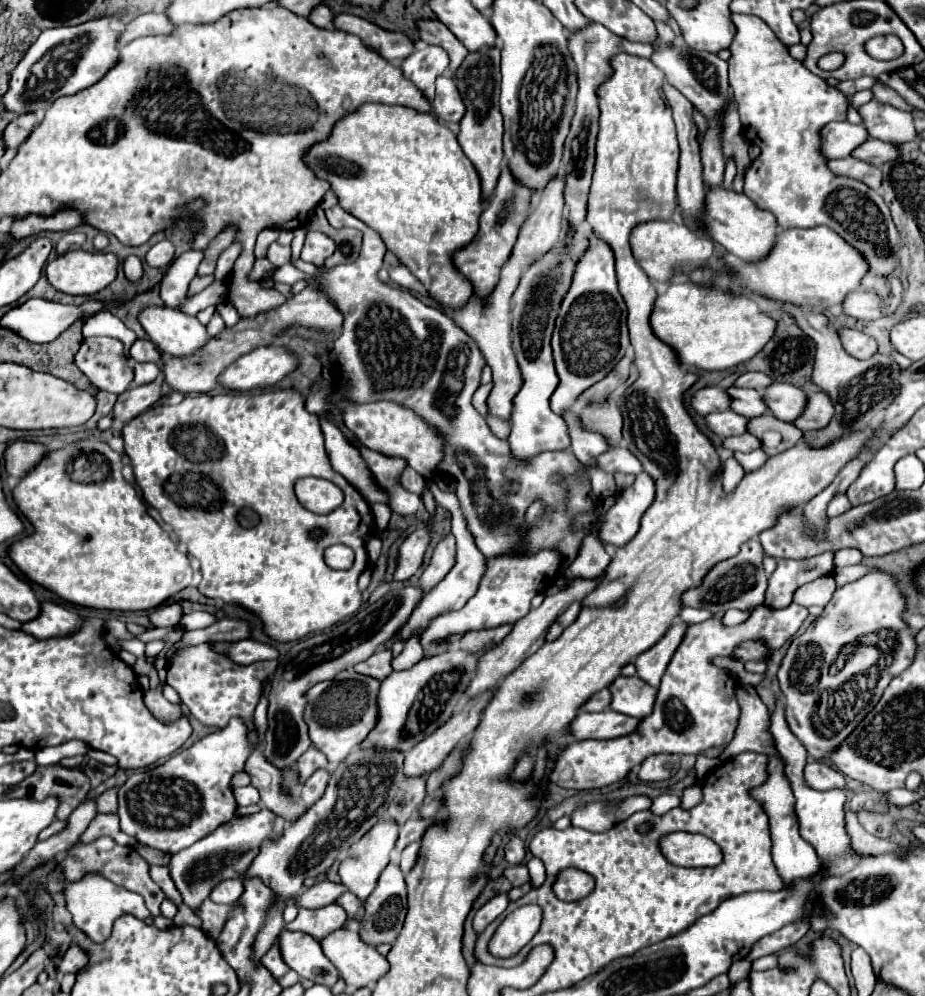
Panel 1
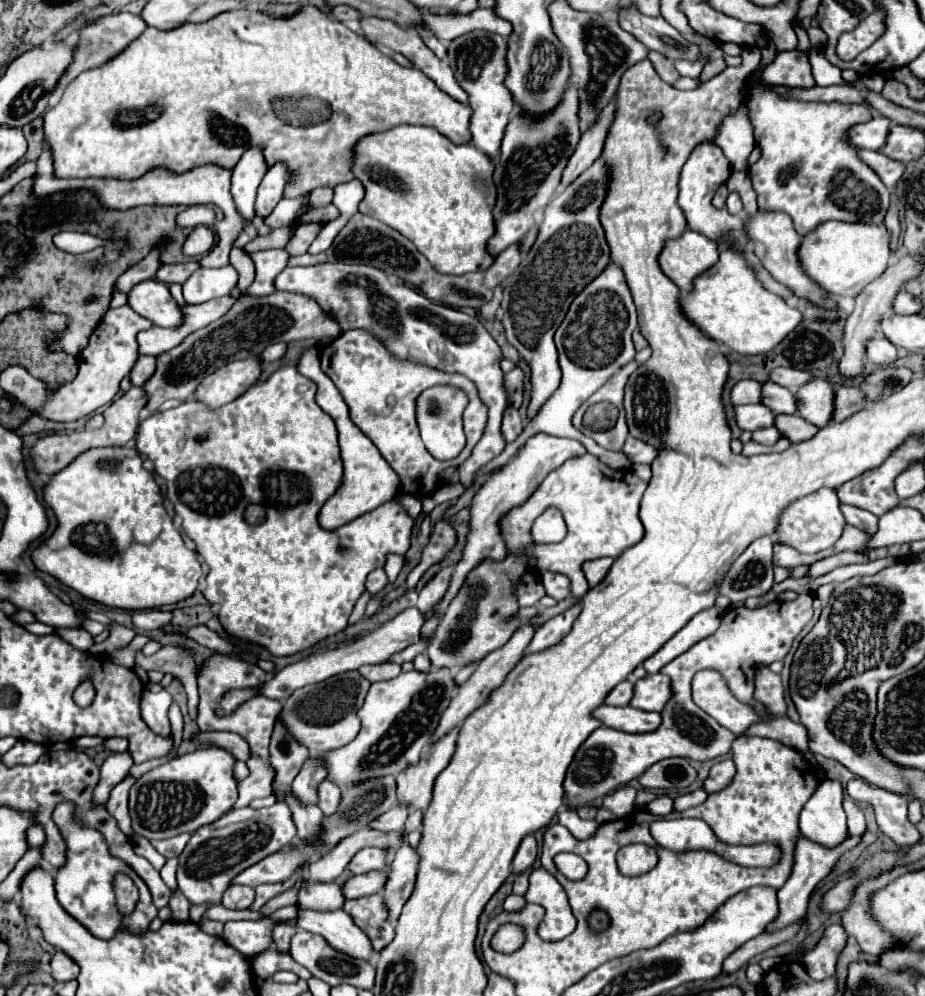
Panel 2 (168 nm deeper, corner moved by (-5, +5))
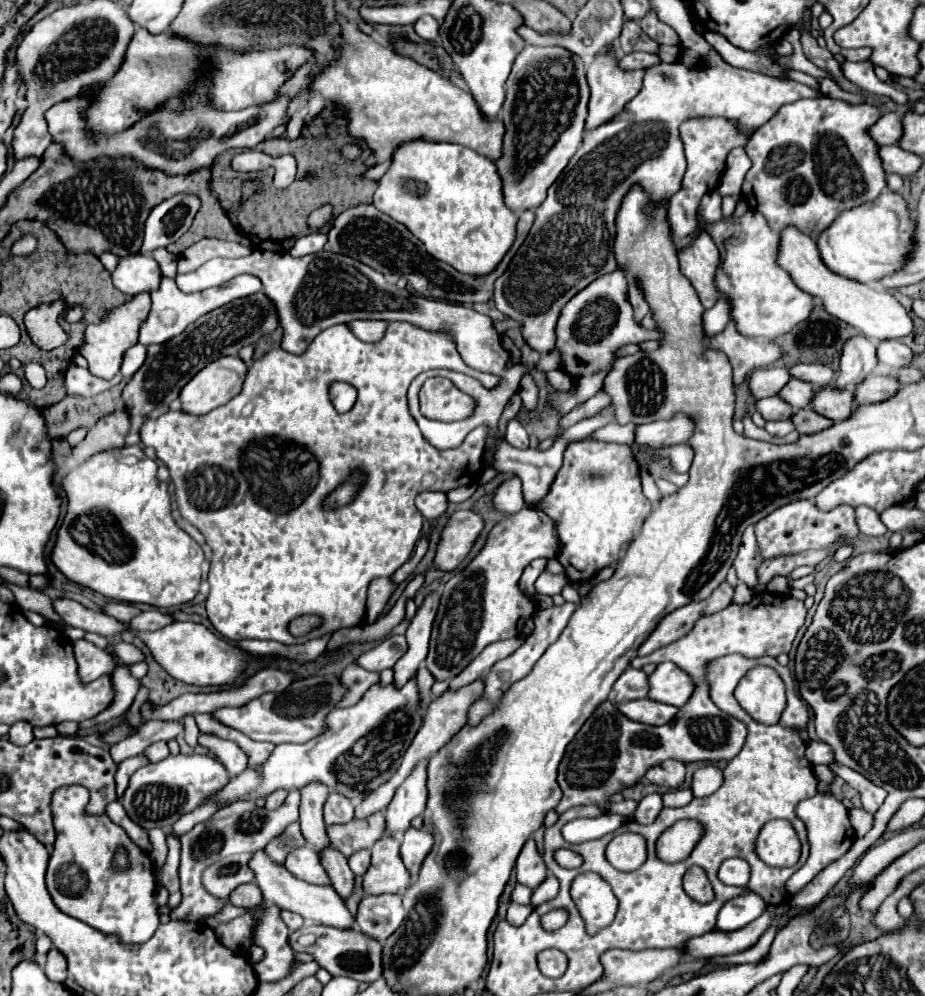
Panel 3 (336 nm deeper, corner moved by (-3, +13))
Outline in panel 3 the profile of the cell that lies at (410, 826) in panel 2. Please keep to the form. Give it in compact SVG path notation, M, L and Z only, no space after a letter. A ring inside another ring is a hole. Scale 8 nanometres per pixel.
M383 836L371 848L373 858L369 870L363 874L365 894L397 894L409 886L411 876L399 856L399 840L393 836Z

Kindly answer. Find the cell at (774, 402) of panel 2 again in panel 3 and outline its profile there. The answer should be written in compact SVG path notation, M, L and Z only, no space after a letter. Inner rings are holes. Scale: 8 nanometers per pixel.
M791 380L787 382L787 386L781 388L779 396L791 406L791 408L805 408L811 402L811 394L815 392L815 388L807 382L801 380Z

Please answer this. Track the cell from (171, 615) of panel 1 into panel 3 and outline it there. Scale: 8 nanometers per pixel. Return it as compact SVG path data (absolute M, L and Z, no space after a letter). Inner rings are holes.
M111 602L111 604L107 604L107 608L103 608L103 612L113 616L119 622L131 622L135 616L141 614L141 610L137 606L123 604L123 602Z

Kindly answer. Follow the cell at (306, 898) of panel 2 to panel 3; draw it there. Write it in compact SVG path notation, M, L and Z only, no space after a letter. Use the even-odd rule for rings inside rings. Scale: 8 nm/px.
M303 846L287 856L285 868L299 880L305 880L309 884L317 886L329 886L331 880L327 878L327 872L323 870L317 852L311 850L311 846Z

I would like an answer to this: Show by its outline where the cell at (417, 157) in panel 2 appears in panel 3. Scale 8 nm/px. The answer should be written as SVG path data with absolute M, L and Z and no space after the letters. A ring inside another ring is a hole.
M423 138L399 144L391 156L389 170L377 182L373 206L383 214L395 218L397 222L405 224L409 232L423 242L433 258L455 266L455 270L463 274L491 272L515 240L517 214L511 214L503 204L501 178L495 170L495 164L485 156L473 152L471 148L459 144L429 142Z

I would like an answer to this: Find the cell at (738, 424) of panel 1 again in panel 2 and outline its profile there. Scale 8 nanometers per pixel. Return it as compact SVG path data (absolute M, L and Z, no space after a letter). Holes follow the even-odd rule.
M749 404L749 406L735 406L737 414L737 424L741 430L759 430L759 428L769 428L775 424L775 414L765 406L765 404Z

